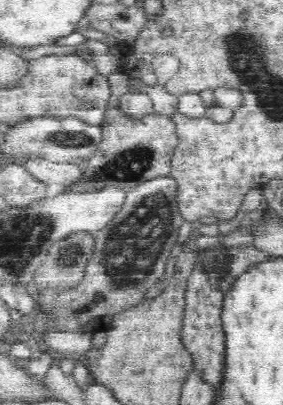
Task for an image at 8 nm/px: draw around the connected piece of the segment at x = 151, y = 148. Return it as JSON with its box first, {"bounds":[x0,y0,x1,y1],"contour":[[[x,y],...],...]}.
{"bounds":[64,74,180,192],"contour":[[[115,74],[107,76],[111,85],[111,99],[107,104],[105,113],[106,123],[101,127],[102,141],[96,151],[85,161],[79,163],[81,167],[86,167],[82,173],[82,181],[64,187],[64,192],[93,192],[106,186],[116,186],[125,192],[132,187],[146,183],[154,177],[162,175],[170,176],[170,159],[176,151],[180,140],[176,133],[176,124],[168,117],[154,113],[144,116],[142,119],[132,119],[119,111],[117,105],[123,93],[129,76]]]}

